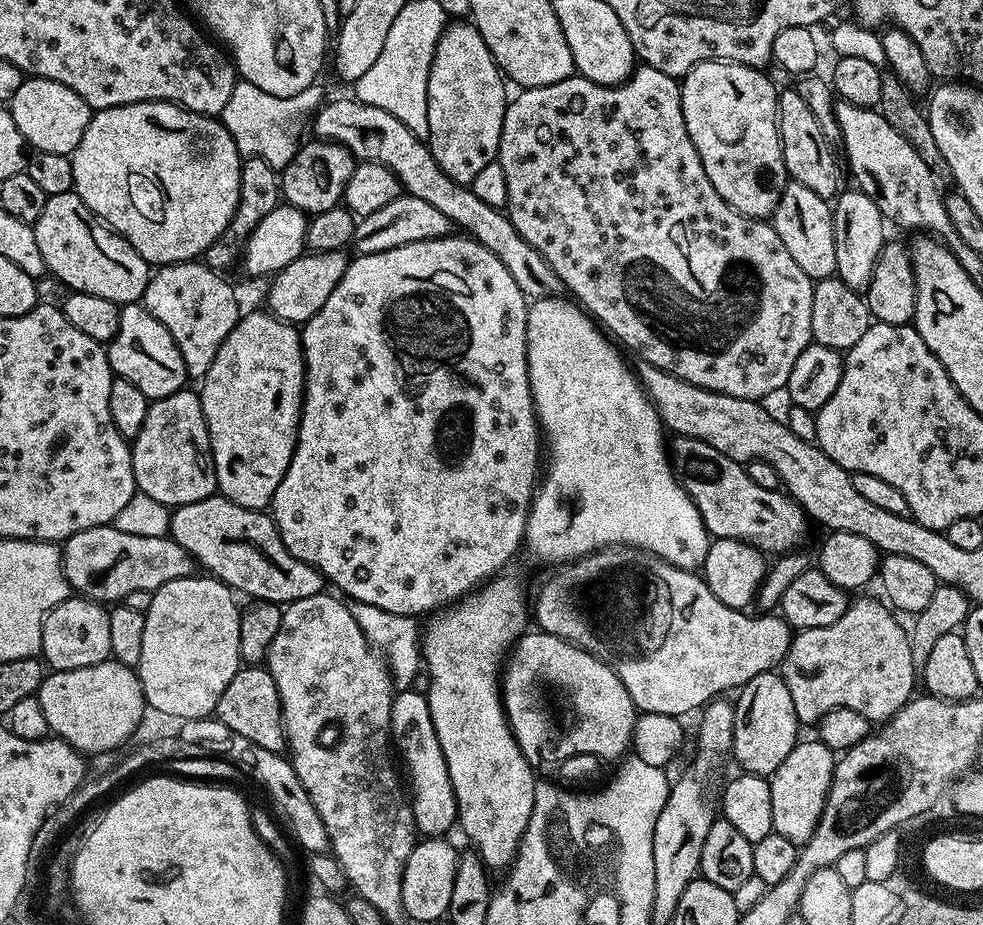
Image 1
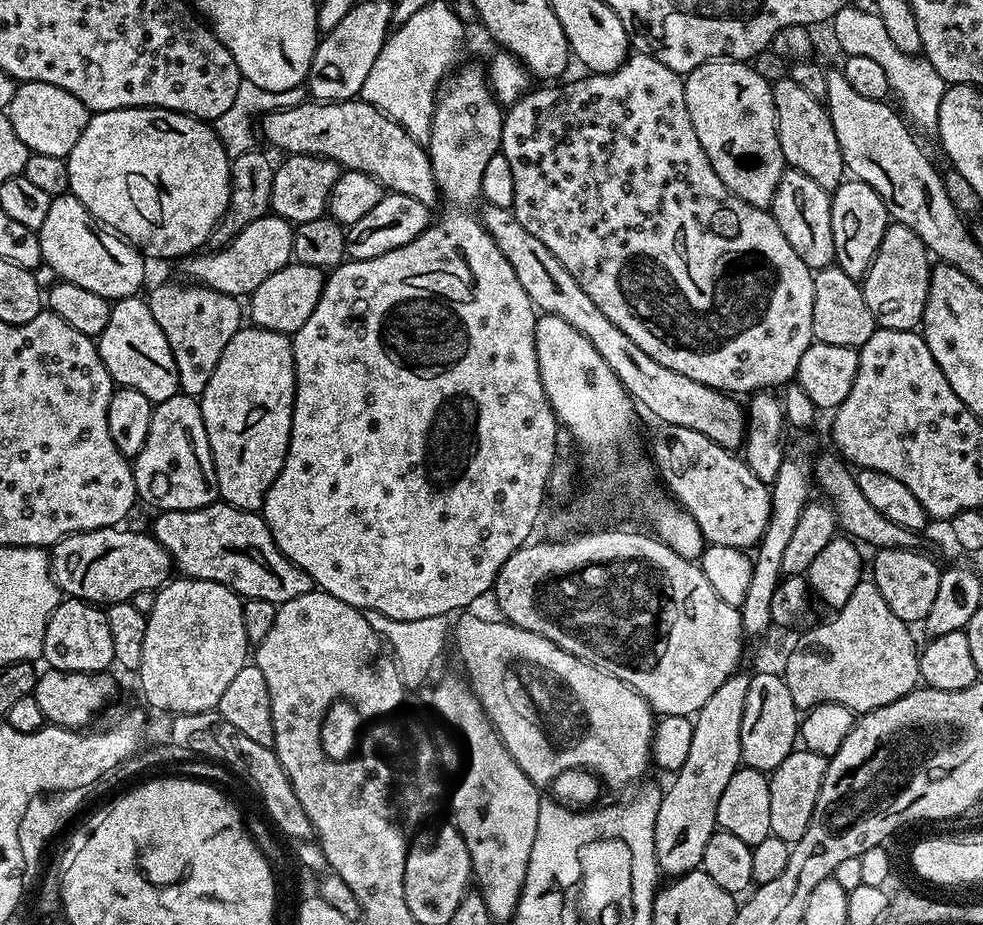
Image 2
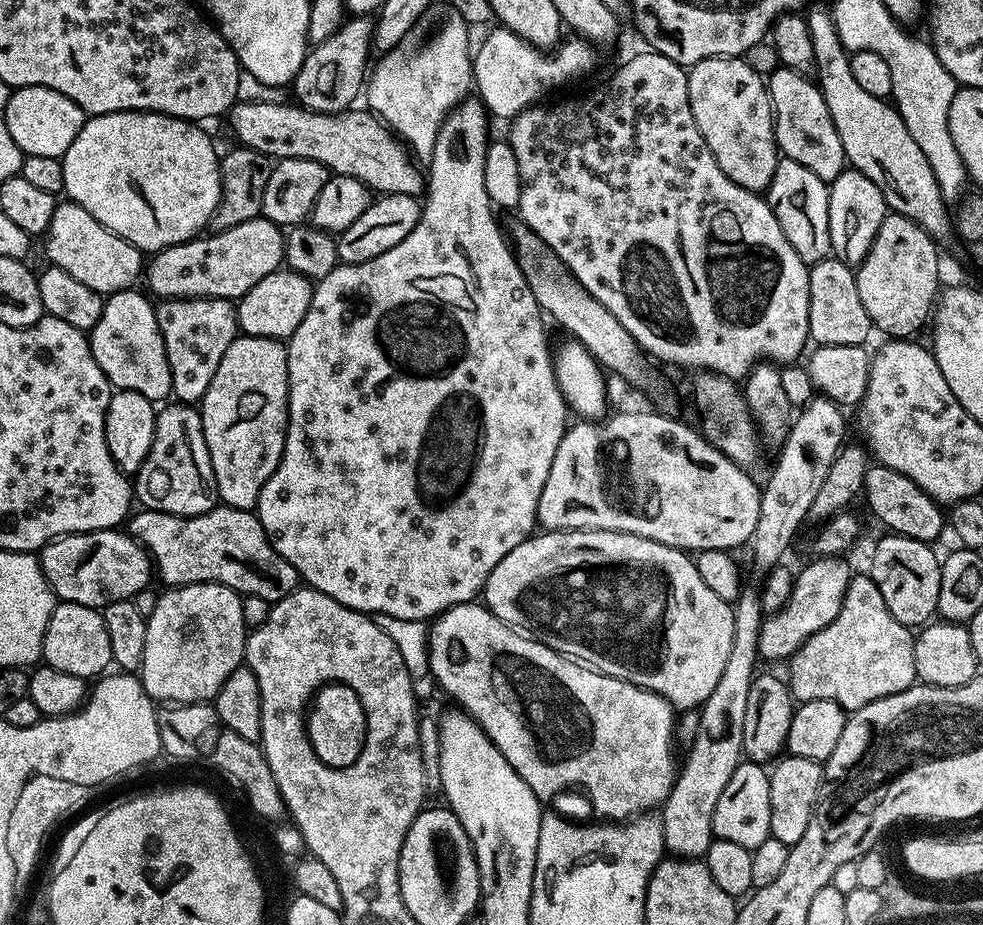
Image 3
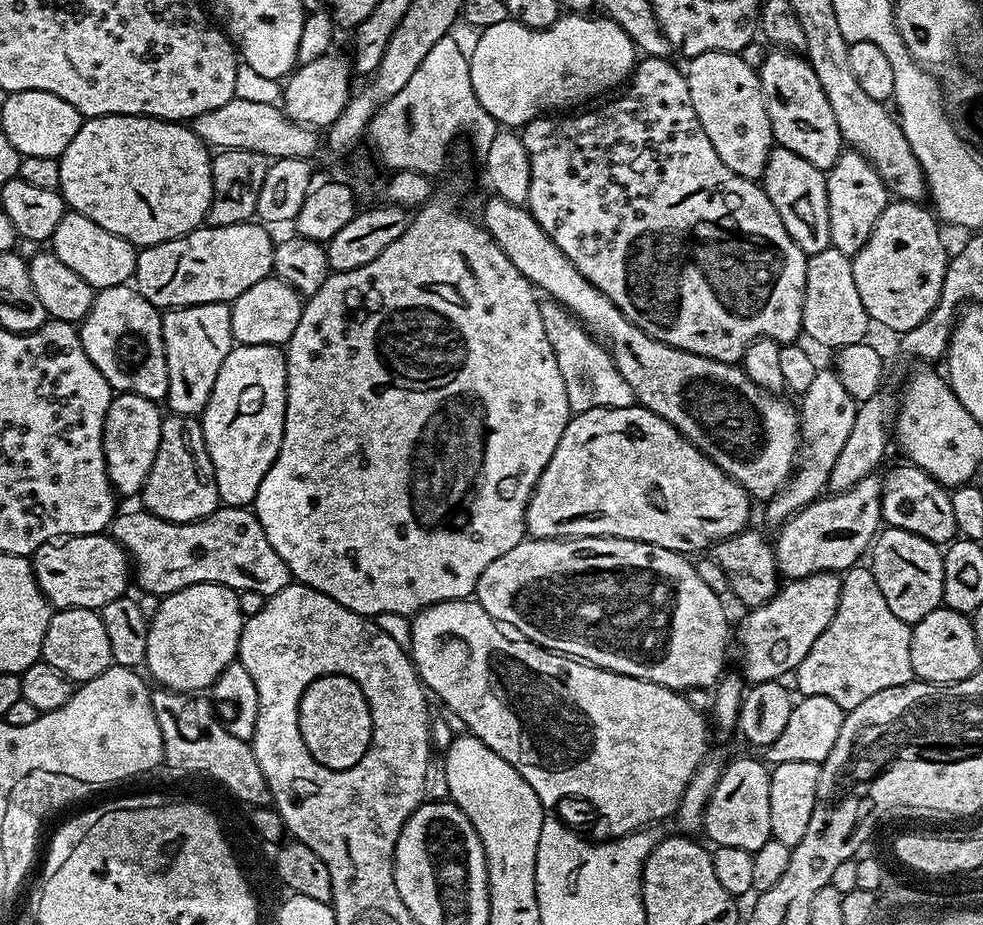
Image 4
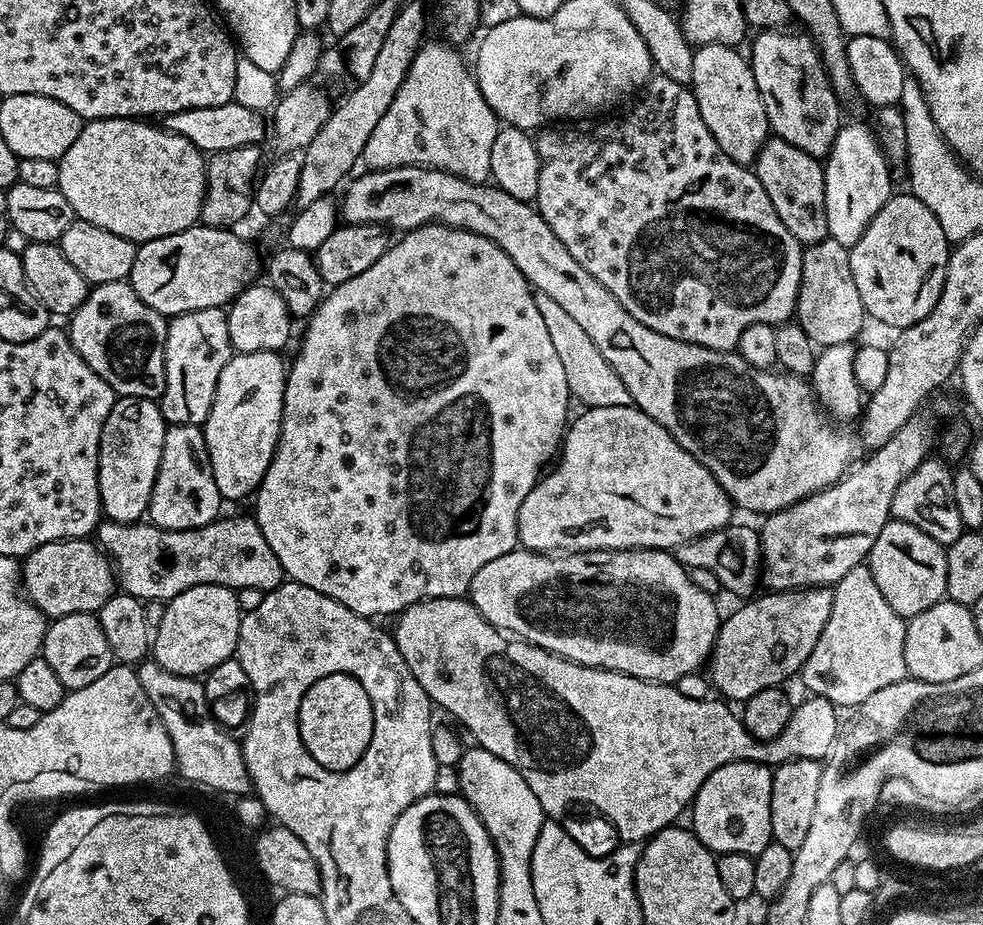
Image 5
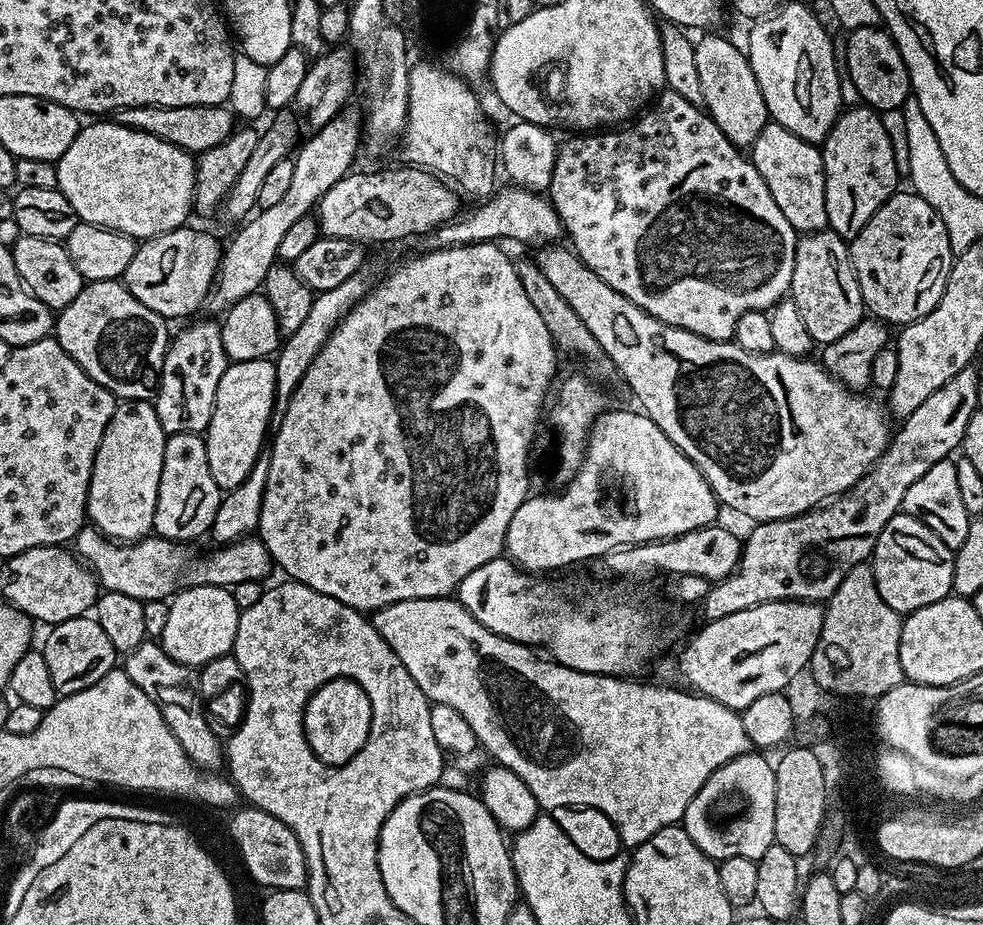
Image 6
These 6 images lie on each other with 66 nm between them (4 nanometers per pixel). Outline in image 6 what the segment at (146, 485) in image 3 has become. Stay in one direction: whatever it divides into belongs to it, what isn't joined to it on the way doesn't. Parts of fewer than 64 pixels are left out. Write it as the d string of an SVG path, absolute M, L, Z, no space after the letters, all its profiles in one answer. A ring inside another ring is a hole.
M174 432L164 441L162 478L158 482L158 502L152 523L155 535L177 542L193 542L211 529L222 490L210 474L205 437L199 432Z

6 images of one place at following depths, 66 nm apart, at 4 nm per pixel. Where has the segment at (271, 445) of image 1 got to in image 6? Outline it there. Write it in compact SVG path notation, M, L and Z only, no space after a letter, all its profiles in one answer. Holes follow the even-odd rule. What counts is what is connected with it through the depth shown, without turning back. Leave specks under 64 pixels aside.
M271 359L229 363L228 369L222 374L222 382L218 382L218 394L204 441L210 474L214 474L214 482L221 490L242 486L250 470L254 470L257 460L265 451L270 436L268 419L274 416L275 407L276 365Z

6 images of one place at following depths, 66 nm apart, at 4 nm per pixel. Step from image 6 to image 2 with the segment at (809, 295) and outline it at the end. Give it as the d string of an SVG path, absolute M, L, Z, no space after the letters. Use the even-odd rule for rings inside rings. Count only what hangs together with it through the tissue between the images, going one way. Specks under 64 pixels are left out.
M838 267L822 268L813 275L814 322L812 338L817 344L846 346L859 350L878 327L870 306L866 306L863 287Z

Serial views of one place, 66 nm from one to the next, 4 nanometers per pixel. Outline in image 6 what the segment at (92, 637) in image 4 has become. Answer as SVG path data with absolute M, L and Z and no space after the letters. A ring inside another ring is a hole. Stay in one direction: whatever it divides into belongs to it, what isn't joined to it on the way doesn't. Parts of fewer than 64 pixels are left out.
M85 614L78 618L70 618L61 624L53 624L47 629L48 637L44 640L42 651L46 658L46 667L50 669L50 679L54 681L54 690L60 696L69 696L78 690L86 690L98 682L98 678L106 678L106 674L117 667L118 653L110 646L110 638L102 631L102 626L91 615Z

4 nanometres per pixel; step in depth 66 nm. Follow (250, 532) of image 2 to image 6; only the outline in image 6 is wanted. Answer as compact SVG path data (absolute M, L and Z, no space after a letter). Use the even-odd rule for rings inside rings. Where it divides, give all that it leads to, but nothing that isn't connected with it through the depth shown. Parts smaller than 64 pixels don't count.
M85 526L78 530L74 541L74 551L96 575L96 582L105 592L127 594L129 598L139 600L168 600L176 595L181 588L194 584L216 584L220 588L228 588L238 582L263 581L268 571L273 571L272 555L266 546L255 535L249 534L242 540L235 540L232 544L221 544L213 547L213 552L205 556L195 556L189 545L184 542L167 540L155 534L149 534L143 540L135 542L117 542L103 536L97 528Z

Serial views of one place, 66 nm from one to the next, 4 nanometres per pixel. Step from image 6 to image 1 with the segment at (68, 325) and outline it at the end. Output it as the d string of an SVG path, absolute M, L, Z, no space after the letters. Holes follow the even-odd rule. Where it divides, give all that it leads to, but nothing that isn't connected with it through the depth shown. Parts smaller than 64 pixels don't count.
M143 303L125 304L121 307L118 334L114 334L106 349L113 373L119 379L138 386L138 390L142 390L142 394L146 394L150 402L181 391L185 387L184 380L189 379L186 362L182 362L182 354L178 354L178 346L174 338L170 338L170 330L166 330L166 326L162 326L162 322L158 322L158 318L154 318L154 314L150 314L150 310L146 310Z

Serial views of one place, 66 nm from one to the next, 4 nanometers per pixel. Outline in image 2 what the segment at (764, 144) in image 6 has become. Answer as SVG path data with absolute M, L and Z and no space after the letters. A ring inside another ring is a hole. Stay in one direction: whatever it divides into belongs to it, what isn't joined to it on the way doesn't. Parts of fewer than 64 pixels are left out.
M785 170L778 182L778 190L774 190L770 211L778 222L778 230L786 234L786 242L794 246L794 254L798 254L798 258L802 258L802 262L813 270L833 267L836 258L834 230L830 226L831 209L831 195L818 186L814 178L806 178L806 174L795 170Z

